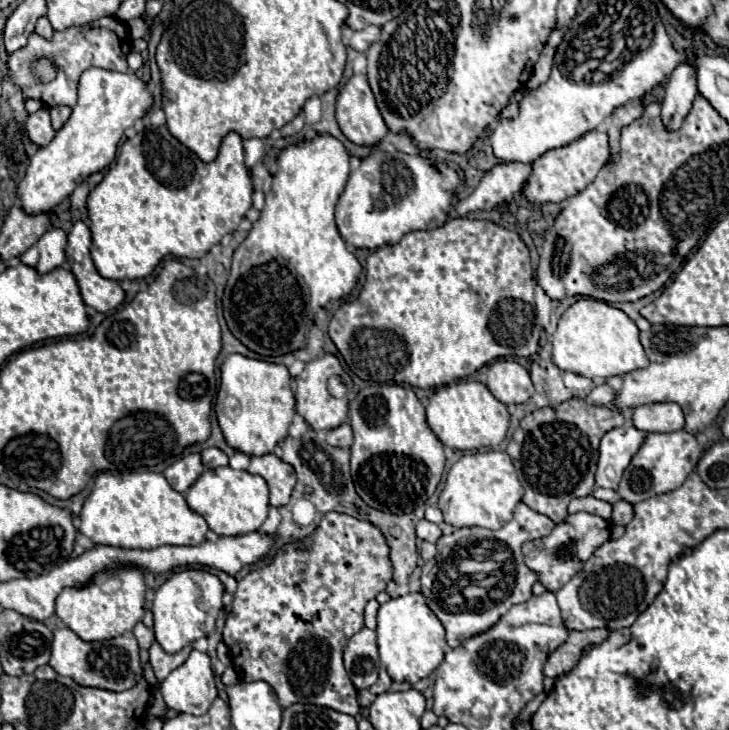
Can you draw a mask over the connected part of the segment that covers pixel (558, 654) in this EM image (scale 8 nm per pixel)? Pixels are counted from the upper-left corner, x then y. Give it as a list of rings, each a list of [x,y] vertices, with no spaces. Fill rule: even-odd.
[[[595,628],[595,630],[587,630],[587,632],[569,632],[567,642],[549,654],[543,674],[549,678],[559,678],[559,676],[571,672],[577,666],[583,650],[591,644],[605,642],[607,636],[609,636],[607,628]]]

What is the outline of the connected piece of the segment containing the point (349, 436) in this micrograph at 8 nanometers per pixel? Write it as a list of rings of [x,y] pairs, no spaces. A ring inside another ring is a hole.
[[[341,424],[339,428],[333,428],[327,432],[327,444],[337,448],[349,448],[353,444],[353,432],[349,424]]]

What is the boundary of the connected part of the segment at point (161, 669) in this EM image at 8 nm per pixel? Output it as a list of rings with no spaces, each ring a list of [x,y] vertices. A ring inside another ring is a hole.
[[[155,642],[151,648],[149,648],[149,654],[151,654],[151,666],[155,670],[155,676],[157,676],[157,682],[163,682],[167,678],[169,672],[173,672],[175,668],[179,668],[187,656],[191,654],[193,646],[185,646],[181,652],[177,654],[167,654],[159,648],[159,644]]]

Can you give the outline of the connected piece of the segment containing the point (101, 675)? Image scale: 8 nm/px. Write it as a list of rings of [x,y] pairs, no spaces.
[[[69,628],[55,630],[49,666],[53,666],[55,672],[59,672],[61,676],[73,678],[79,686],[101,688],[111,692],[129,690],[143,678],[139,664],[139,646],[135,638],[117,636],[103,642],[85,642]]]

